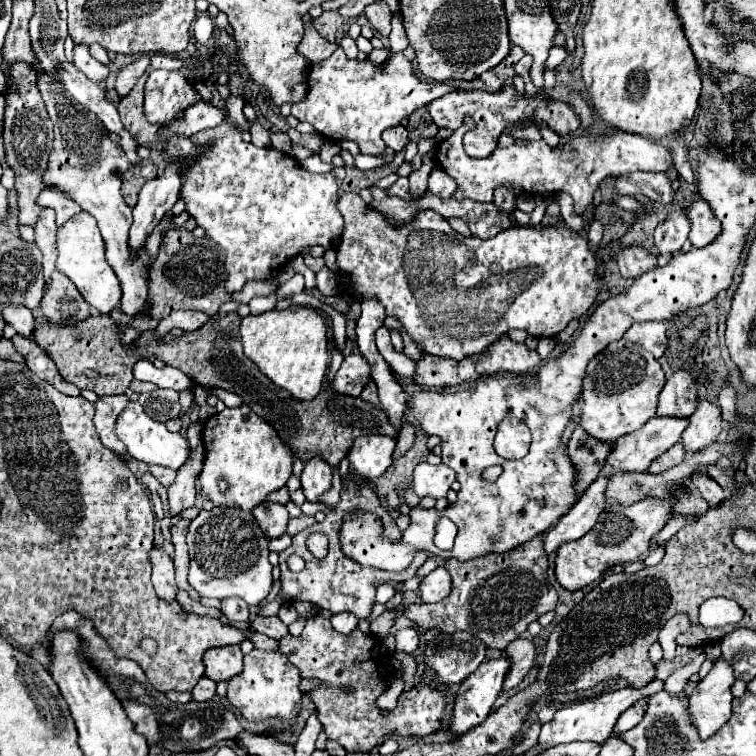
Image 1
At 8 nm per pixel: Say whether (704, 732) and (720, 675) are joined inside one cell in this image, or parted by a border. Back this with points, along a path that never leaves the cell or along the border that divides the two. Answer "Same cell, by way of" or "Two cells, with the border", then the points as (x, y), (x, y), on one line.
Same cell, by way of (709, 704)

